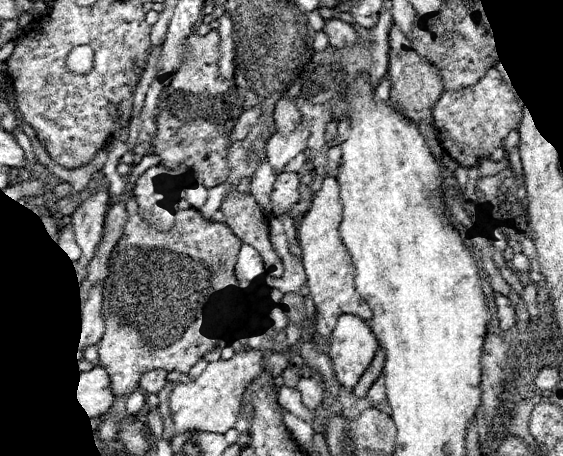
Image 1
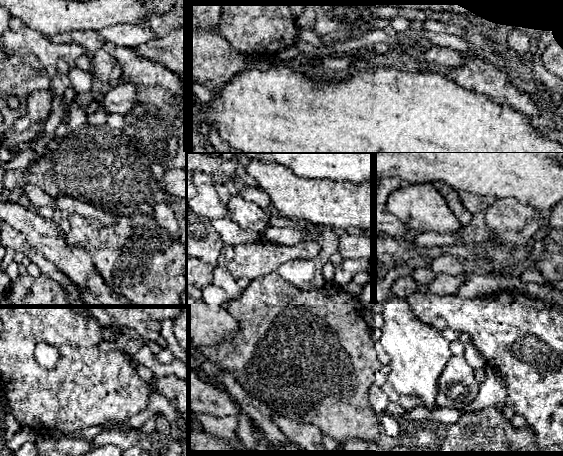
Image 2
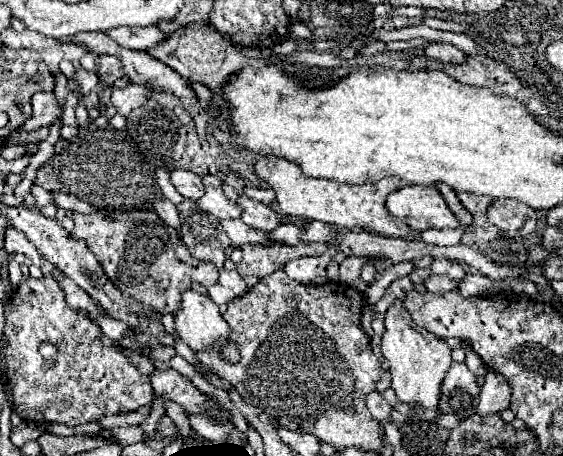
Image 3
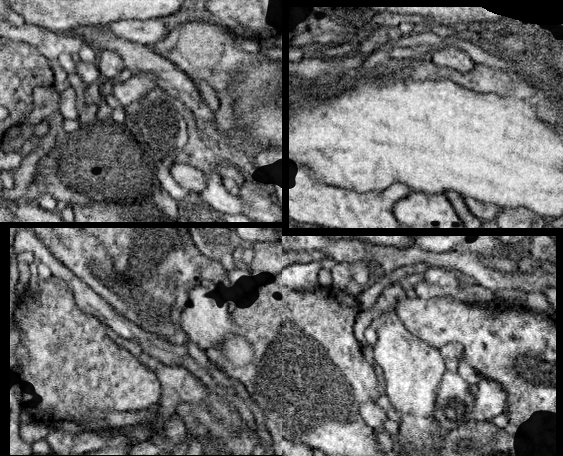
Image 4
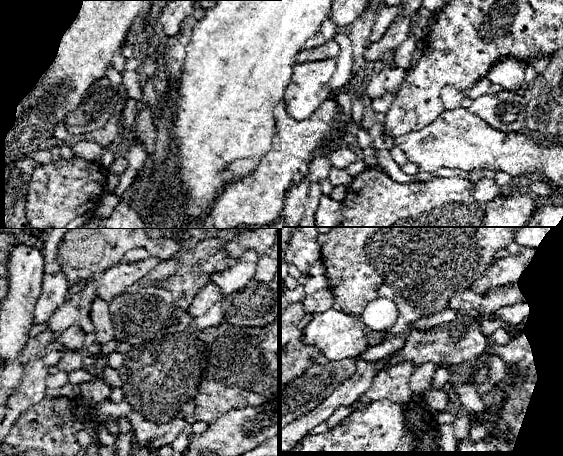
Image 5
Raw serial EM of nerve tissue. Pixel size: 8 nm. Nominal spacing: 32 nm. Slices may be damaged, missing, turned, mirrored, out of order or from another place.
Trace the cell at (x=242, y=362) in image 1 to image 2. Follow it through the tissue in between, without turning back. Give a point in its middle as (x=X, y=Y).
(x=418, y=353)

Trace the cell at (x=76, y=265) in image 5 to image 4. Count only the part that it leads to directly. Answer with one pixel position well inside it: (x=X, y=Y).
(x=206, y=52)

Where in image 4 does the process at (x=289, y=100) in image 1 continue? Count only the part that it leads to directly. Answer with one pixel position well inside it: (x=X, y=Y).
(x=187, y=176)

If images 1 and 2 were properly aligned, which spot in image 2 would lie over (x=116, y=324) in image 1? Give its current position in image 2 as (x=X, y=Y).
(x=312, y=410)

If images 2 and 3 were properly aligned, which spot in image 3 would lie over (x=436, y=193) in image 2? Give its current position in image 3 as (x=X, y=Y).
(x=434, y=193)

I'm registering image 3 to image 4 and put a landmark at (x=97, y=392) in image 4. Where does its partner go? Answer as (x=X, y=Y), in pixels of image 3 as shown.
(x=88, y=394)

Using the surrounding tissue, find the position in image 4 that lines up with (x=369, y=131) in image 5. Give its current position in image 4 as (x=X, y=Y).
(x=393, y=286)

